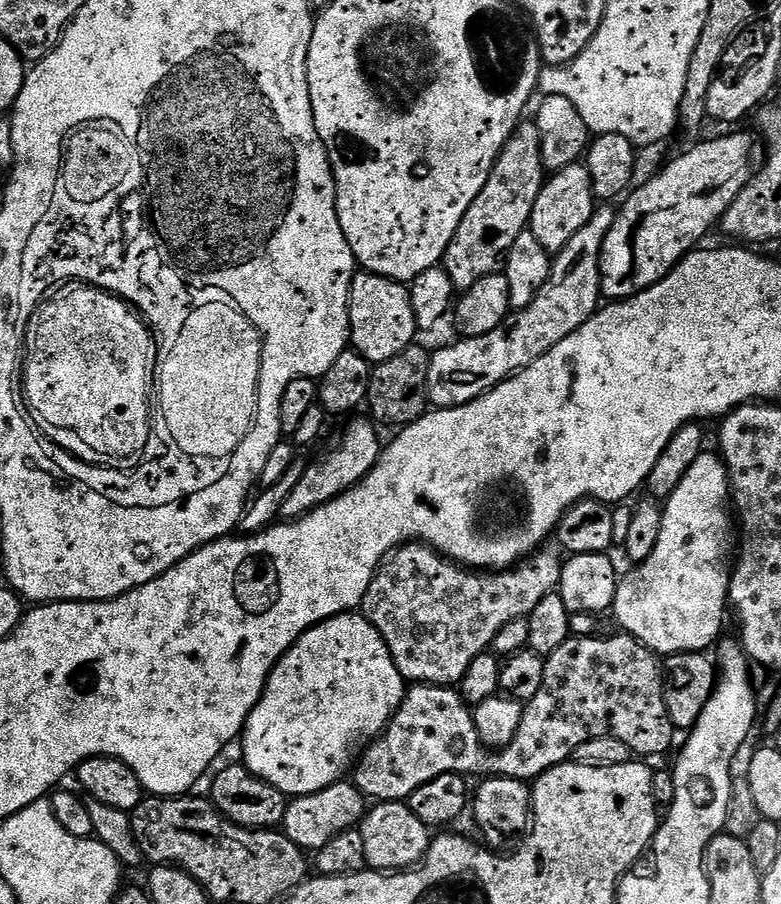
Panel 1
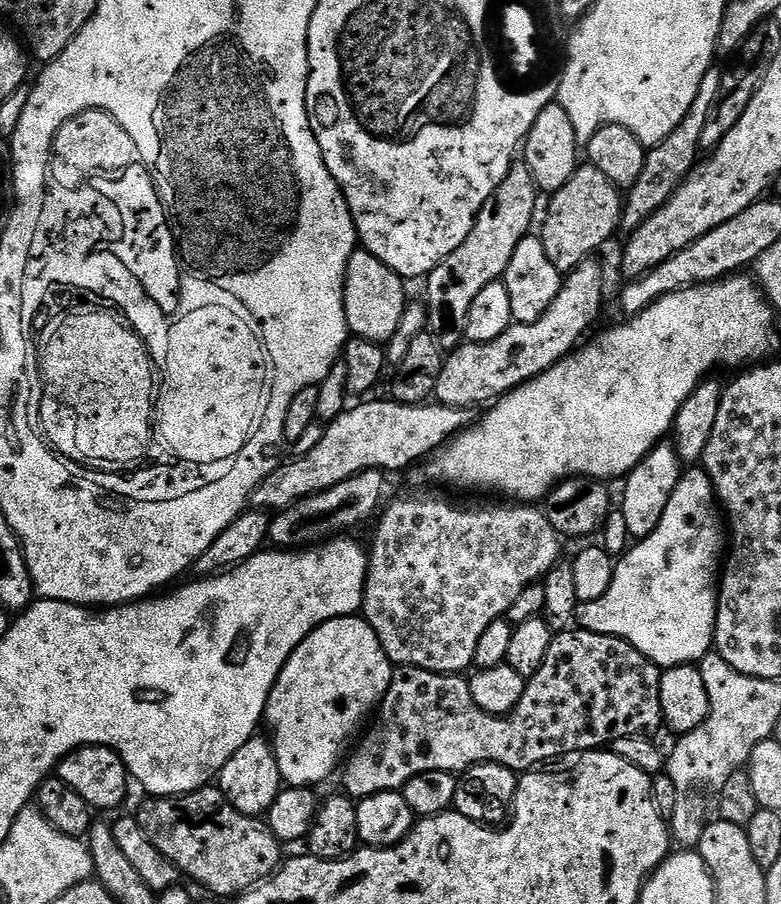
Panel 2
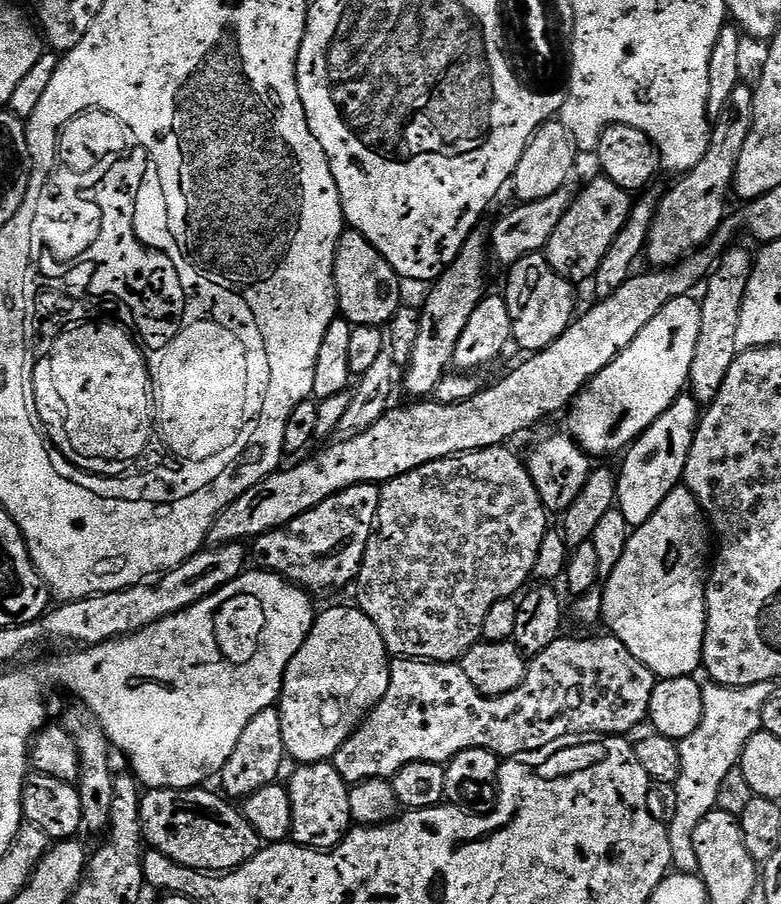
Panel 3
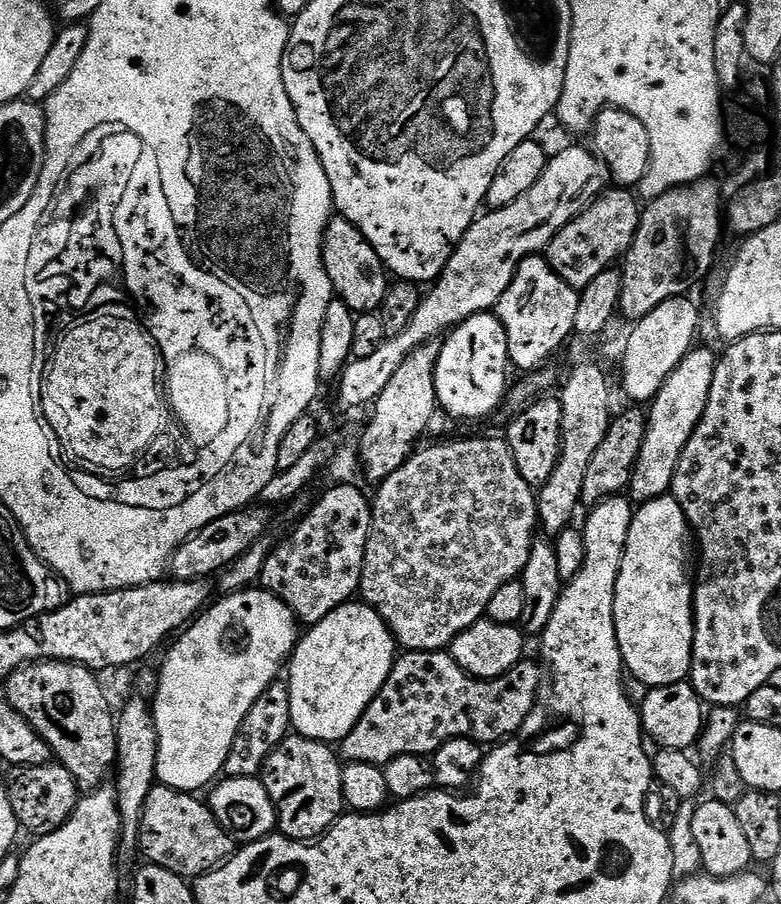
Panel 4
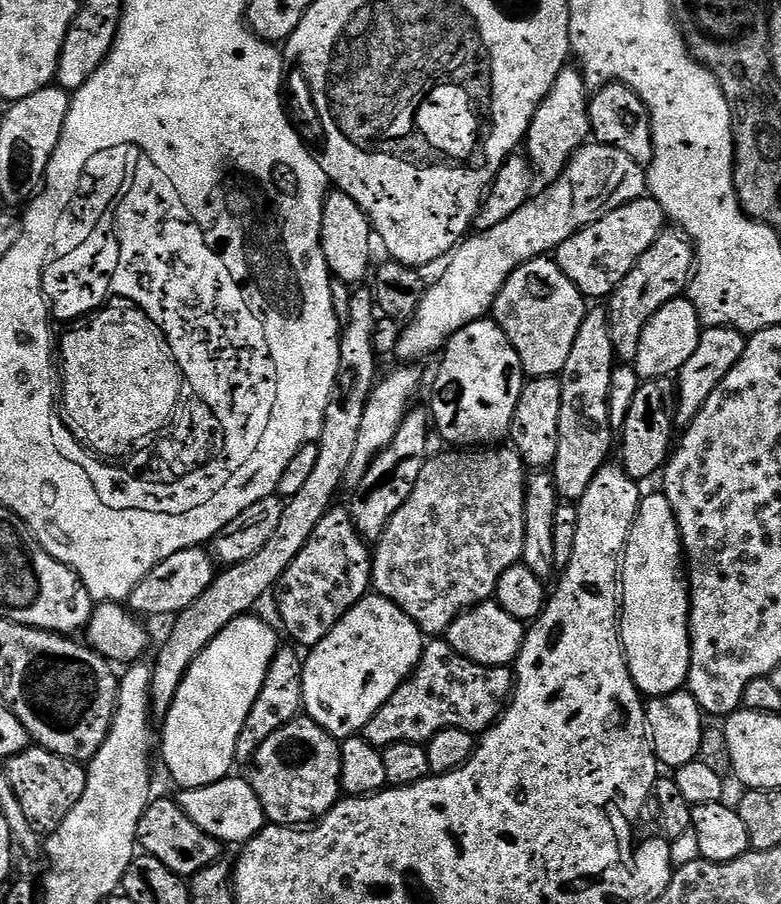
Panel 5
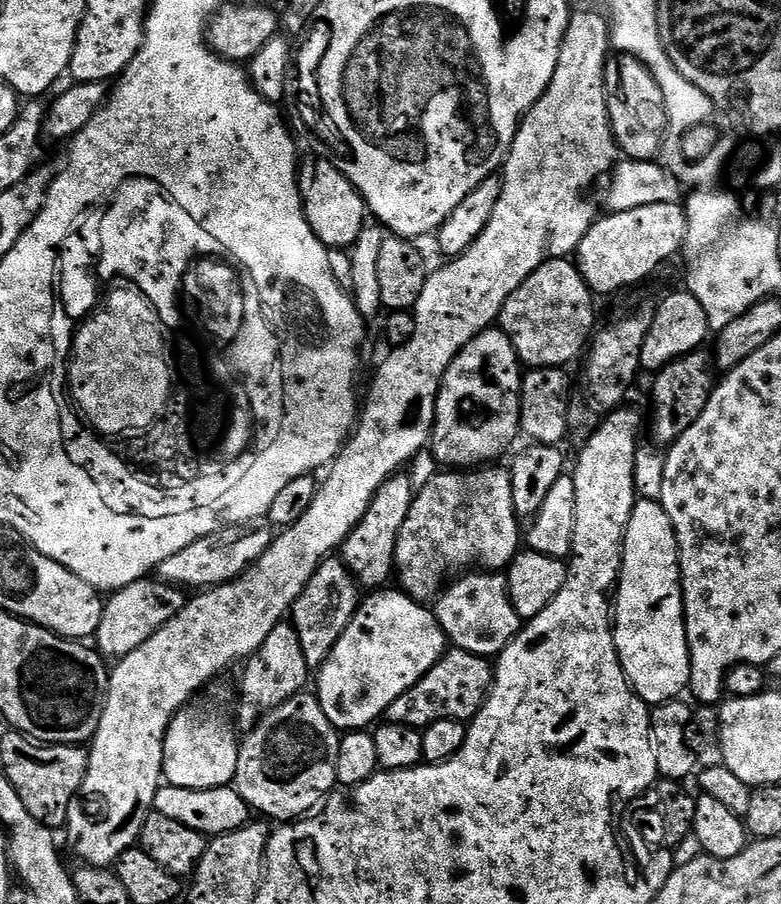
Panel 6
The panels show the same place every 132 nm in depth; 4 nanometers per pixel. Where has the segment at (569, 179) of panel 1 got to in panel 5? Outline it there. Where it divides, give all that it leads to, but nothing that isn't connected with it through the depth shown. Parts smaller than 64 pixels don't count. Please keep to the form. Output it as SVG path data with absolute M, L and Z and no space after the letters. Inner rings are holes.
M641 198L618 206L618 210L598 218L598 222L566 238L566 242L557 246L554 259L562 274L566 274L566 278L570 278L570 282L574 282L574 286L578 286L578 290L583 292L585 297L608 298L620 285L622 278L630 274L642 254L646 254L646 250L654 246L654 242L665 228L666 217L660 203L651 198Z

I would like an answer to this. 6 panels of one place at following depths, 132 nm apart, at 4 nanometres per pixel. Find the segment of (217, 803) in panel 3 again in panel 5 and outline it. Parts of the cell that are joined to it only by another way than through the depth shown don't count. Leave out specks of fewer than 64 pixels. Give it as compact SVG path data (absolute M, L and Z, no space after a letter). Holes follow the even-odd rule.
M153 799L148 809L142 814L138 822L138 834L136 835L139 847L147 855L158 858L162 866L174 870L174 874L191 878L198 874L198 870L206 870L206 866L217 863L221 859L220 851L222 845L215 840L206 830L194 826L187 814L180 809L175 799L159 800Z

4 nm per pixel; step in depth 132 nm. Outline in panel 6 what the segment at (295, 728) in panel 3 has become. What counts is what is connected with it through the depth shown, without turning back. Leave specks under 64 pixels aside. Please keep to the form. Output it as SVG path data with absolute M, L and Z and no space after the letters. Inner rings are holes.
M376 590L363 597L356 617L346 626L342 638L338 638L338 646L330 650L324 665L318 669L314 680L314 695L320 701L326 718L338 730L364 730L375 725L387 713L388 707L402 694L406 694L437 664L449 647L448 637L444 635L442 626L436 620L436 613L421 601L411 600L399 590Z

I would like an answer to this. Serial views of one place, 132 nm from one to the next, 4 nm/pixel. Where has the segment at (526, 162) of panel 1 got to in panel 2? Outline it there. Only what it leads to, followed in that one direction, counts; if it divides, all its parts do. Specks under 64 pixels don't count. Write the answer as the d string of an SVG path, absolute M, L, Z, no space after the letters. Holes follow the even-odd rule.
M522 162L513 163L502 186L498 186L495 194L482 206L470 234L466 234L466 242L462 242L454 254L450 254L433 272L428 273L428 328L445 349L460 347L466 314L470 314L474 298L486 286L497 283L503 277L506 266L510 266L510 258L514 258L514 250L518 250L518 242L522 242L522 238L533 231L536 196L538 189L528 167Z

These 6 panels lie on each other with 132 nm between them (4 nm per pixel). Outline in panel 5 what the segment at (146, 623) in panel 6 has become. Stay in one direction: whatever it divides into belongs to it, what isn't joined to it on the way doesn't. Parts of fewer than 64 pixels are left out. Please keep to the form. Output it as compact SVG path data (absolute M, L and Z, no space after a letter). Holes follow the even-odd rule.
M197 546L178 550L178 554L170 554L170 558L166 558L158 566L154 566L154 570L150 570L150 574L146 574L146 578L142 578L142 582L138 582L138 586L134 586L134 590L126 601L127 607L141 617L175 617L182 610L186 610L186 606L190 606L194 602L198 602L198 598L202 598L206 586L210 586L217 571L214 557L207 547Z

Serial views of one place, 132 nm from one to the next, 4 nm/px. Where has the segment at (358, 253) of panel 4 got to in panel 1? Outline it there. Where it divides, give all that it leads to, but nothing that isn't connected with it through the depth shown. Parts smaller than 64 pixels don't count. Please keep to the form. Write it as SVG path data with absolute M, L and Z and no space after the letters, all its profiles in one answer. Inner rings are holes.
M360 270L353 276L348 295L348 317L351 347L373 366L394 358L394 354L402 354L402 350L409 348L418 336L414 306L407 287L399 280L376 276L373 272Z

